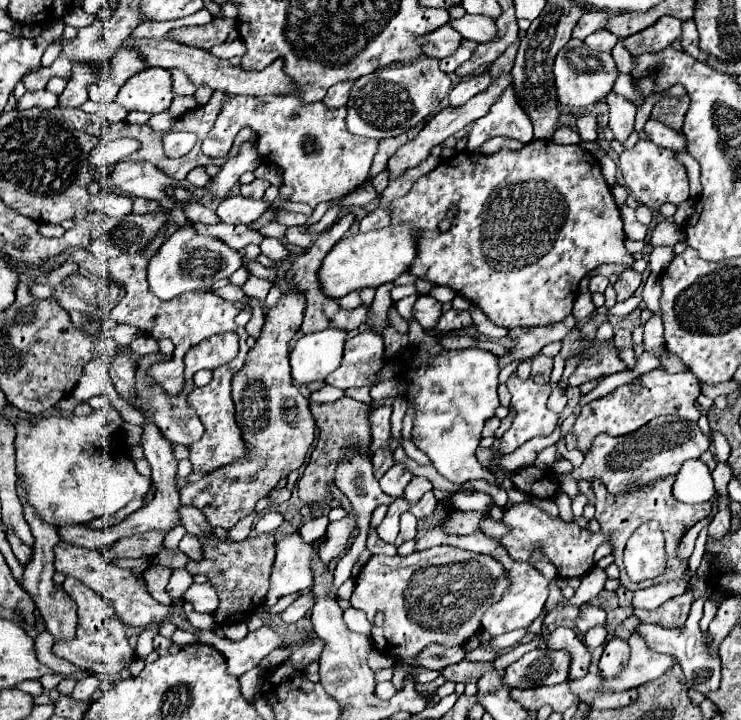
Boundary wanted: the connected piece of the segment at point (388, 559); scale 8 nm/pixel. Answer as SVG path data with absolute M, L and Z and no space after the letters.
M435 546L423 552L413 552L411 556L371 556L369 562L361 568L355 578L355 590L351 596L351 606L359 608L373 620L375 612L385 612L383 638L385 638L385 656L393 656L395 660L415 658L431 644L441 644L445 648L463 646L471 636L481 632L481 618L503 592L507 592L509 580L503 566L495 562L493 556L475 554L451 546Z

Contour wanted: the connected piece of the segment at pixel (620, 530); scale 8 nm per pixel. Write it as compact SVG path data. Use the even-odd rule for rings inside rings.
M667 476L663 480L659 480L655 486L643 486L643 488L637 488L625 496L611 496L607 494L605 486L601 482L595 482L593 484L593 490L595 490L595 496L597 496L597 522L601 524L601 530L607 532L611 536L611 542L615 546L613 550L613 556L615 556L615 564L619 566L621 570L621 586L627 586L627 590L635 592L635 590L641 590L641 588L649 588L649 586L657 585L663 581L671 581L676 579L687 580L691 578L691 570L689 570L689 562L683 562L677 558L677 548L681 544L681 538L683 534L695 524L699 522L701 518L709 516L711 514L711 508L713 504L711 502L703 502L701 504L685 504L675 500L673 494L671 494L671 486L675 482L675 476ZM649 520L657 520L663 534L665 534L665 550L667 550L667 573L654 578L653 580L646 580L639 582L639 584L633 584L627 574L625 574L625 568L623 568L623 550L625 550L625 542L627 538L643 524L643 522L649 522Z

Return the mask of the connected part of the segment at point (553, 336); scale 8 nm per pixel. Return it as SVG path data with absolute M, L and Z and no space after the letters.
M567 316L565 320L557 322L557 324L549 324L549 326L541 326L541 328L525 328L521 330L521 340L507 350L505 356L499 356L497 364L499 368L505 368L507 364L515 362L515 360L525 360L529 356L535 356L541 352L541 348L549 342L557 342L563 340L567 336L567 332L577 324L577 320L573 316Z

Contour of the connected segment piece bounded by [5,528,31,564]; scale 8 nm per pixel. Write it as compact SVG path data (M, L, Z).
M11 528L5 530L5 536L7 536L7 542L11 544L11 550L13 550L13 554L17 556L17 560L19 560L21 564L27 564L29 558L31 558L31 548L25 546L25 544L21 542L21 538L15 536L15 532L11 532Z

